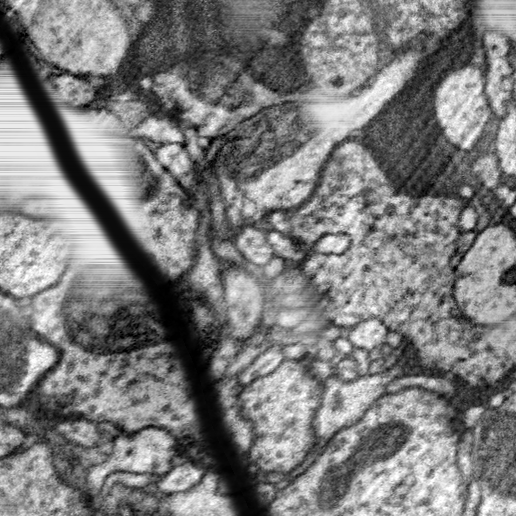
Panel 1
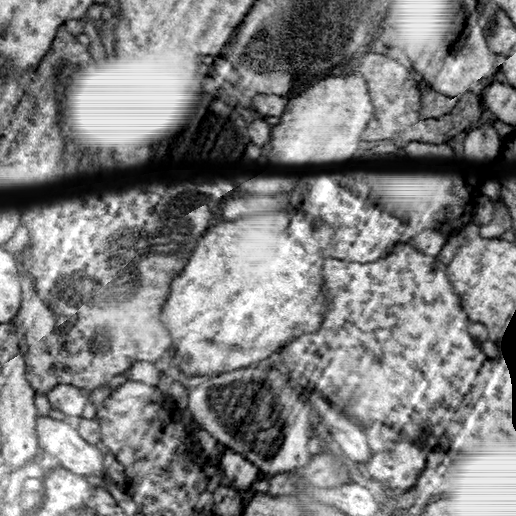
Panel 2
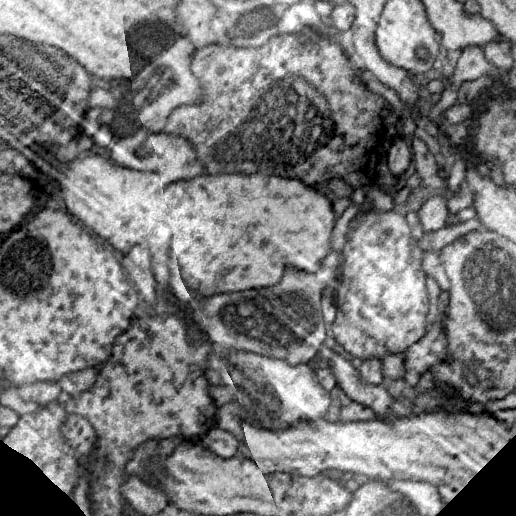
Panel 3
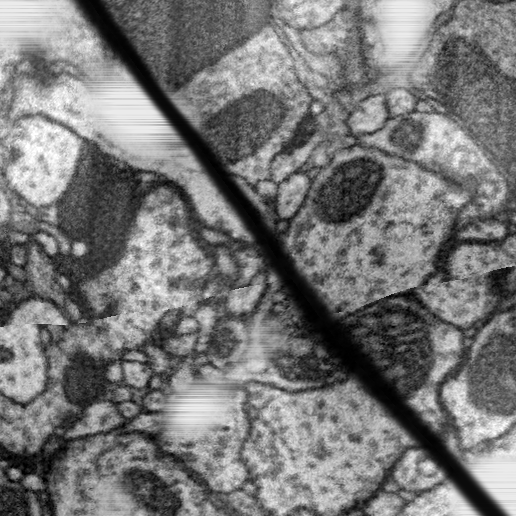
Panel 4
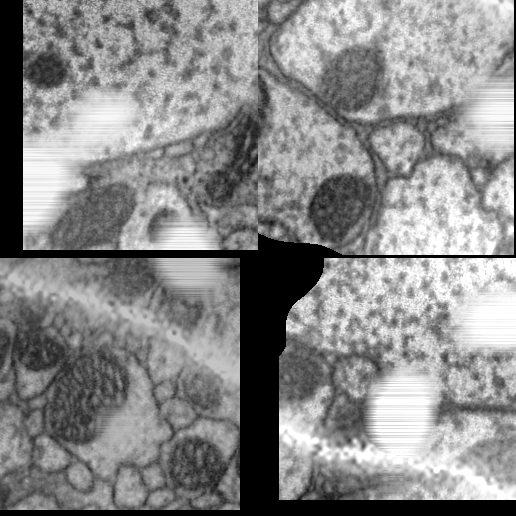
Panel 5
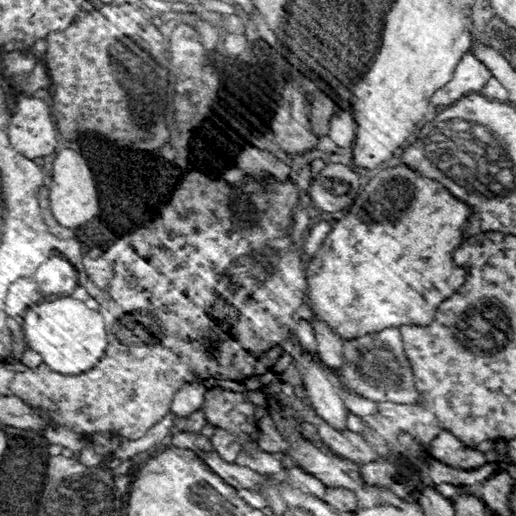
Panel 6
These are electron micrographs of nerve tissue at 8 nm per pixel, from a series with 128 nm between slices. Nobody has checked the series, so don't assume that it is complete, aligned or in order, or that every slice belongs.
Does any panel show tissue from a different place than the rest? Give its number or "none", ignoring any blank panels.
5

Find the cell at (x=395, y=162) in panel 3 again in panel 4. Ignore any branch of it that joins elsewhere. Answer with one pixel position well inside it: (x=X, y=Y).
(x=136, y=375)

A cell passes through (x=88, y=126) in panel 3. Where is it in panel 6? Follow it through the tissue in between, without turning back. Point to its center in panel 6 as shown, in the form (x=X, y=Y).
(x=341, y=130)

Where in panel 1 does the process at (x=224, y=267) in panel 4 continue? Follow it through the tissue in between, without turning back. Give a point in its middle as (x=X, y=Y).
(x=275, y=267)

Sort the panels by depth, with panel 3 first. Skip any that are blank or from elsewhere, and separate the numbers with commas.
3, 2, 6, 1, 4

